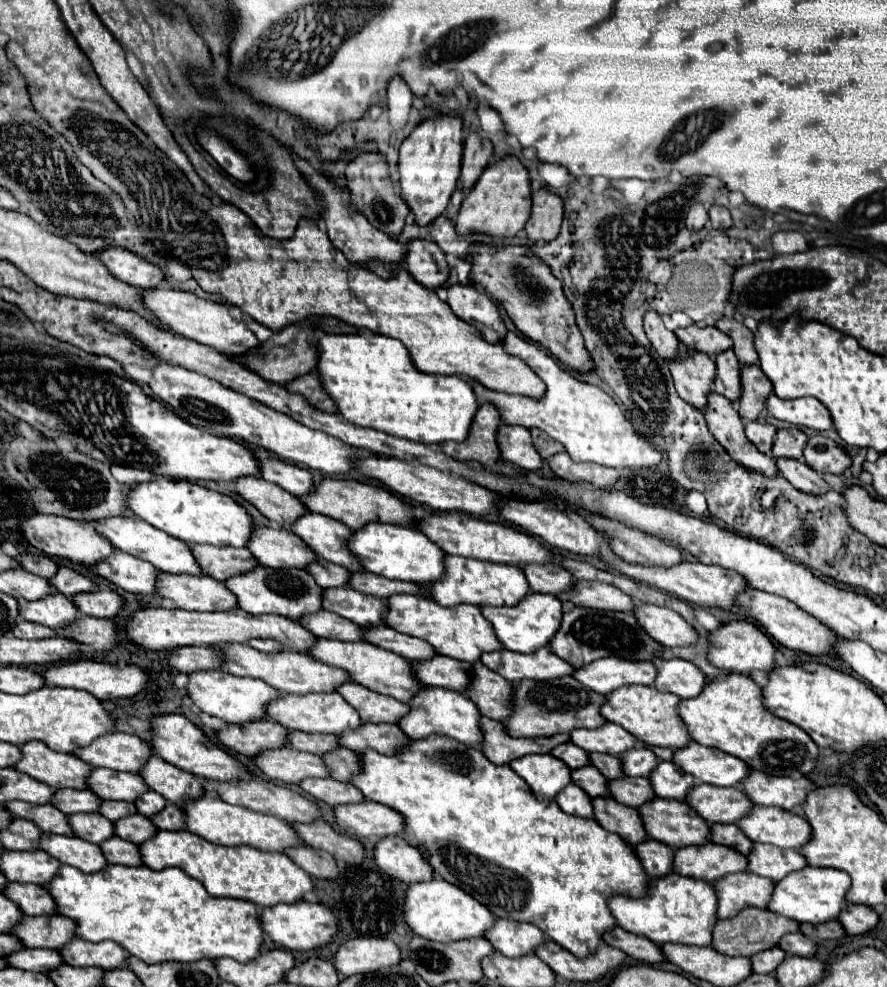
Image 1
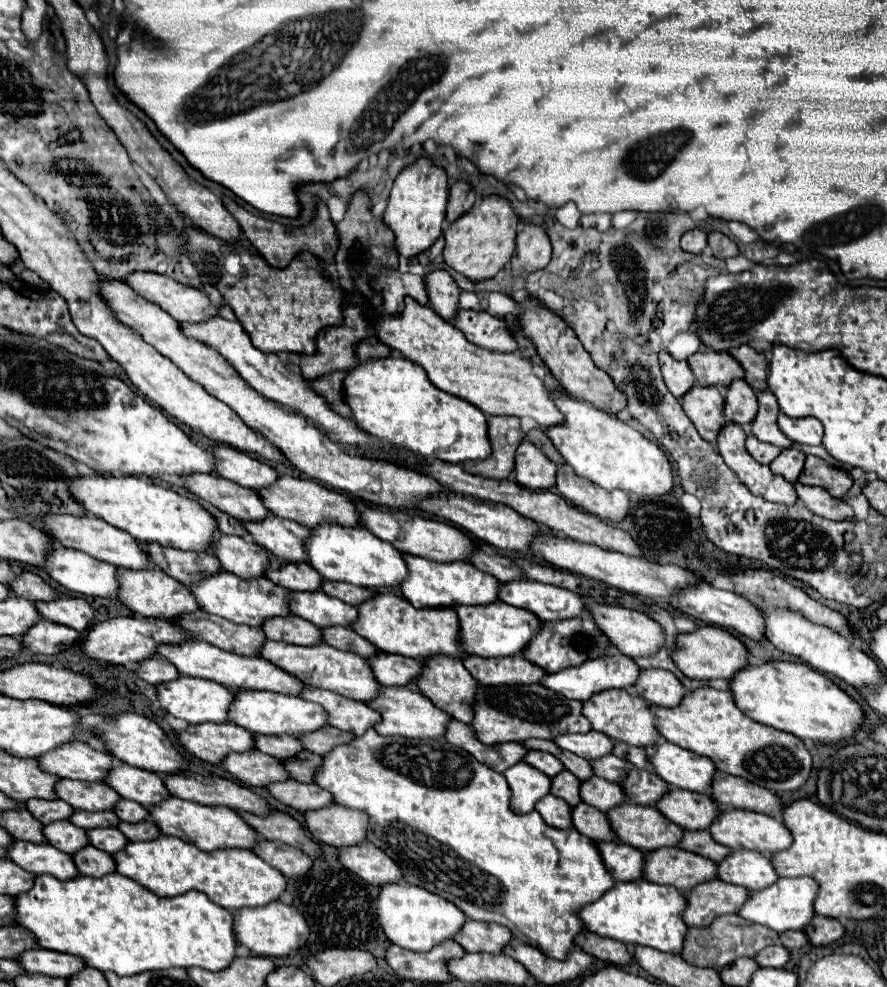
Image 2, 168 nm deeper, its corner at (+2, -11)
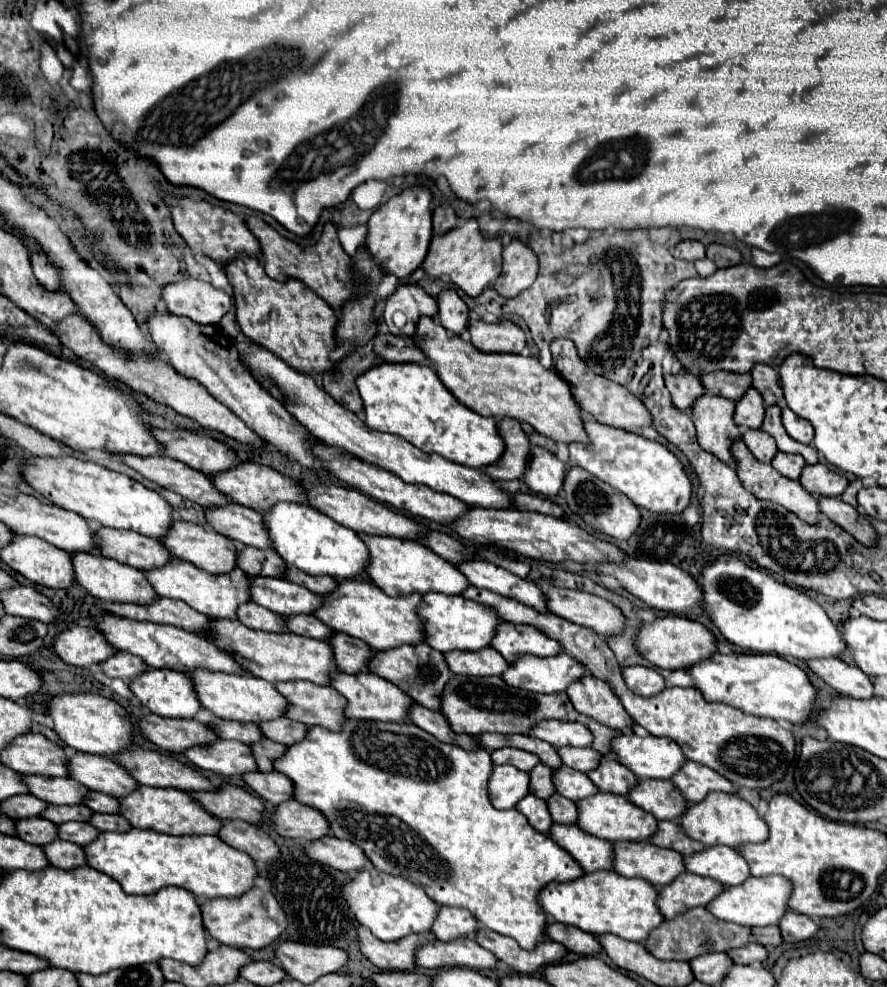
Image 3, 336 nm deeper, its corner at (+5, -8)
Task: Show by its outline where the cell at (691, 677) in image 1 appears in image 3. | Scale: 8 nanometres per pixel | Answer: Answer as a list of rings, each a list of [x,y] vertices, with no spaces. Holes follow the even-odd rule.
[[[633,665],[633,667],[625,667],[623,669],[623,679],[627,683],[627,687],[643,697],[651,697],[657,695],[665,689],[665,679],[651,667],[645,665]]]

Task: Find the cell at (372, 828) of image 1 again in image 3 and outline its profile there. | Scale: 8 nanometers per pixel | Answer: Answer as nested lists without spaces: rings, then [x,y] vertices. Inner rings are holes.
[[[295,799],[287,801],[285,805],[279,805],[271,821],[279,835],[303,843],[313,843],[331,835],[331,825],[327,817],[319,809],[303,805]]]

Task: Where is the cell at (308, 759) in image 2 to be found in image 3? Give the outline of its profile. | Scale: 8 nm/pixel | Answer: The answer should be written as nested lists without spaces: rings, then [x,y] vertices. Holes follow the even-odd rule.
[[[261,741],[259,745],[251,745],[253,753],[255,753],[255,759],[259,759],[259,771],[267,773],[267,771],[273,771],[273,763],[275,759],[283,757],[285,751],[287,751],[287,745],[281,745],[281,743],[275,743],[275,741]]]

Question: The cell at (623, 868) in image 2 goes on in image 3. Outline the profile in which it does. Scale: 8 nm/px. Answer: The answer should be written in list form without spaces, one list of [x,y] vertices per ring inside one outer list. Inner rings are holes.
[[[553,825],[549,835],[561,843],[587,873],[613,869],[613,845],[609,841],[589,835],[575,825]]]

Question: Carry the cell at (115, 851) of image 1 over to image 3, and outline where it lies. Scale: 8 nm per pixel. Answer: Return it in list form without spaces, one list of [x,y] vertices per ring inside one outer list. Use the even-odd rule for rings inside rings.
[[[63,839],[55,841],[55,845],[45,845],[43,851],[45,851],[49,863],[59,869],[77,869],[77,867],[87,865],[85,849],[75,843],[63,841]]]

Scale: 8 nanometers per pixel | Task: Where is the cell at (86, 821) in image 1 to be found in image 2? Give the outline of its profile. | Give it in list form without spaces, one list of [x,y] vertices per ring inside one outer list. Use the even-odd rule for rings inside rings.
[[[68,820],[44,826],[44,836],[46,836],[46,842],[50,842],[54,848],[66,854],[74,854],[88,844],[86,832]]]

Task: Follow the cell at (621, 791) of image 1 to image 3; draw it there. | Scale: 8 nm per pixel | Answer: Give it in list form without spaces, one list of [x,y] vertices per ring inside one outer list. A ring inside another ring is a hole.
[[[571,767],[555,769],[553,779],[555,779],[555,789],[559,791],[559,795],[563,795],[575,803],[581,799],[587,799],[599,791],[599,789],[595,789],[593,781],[589,781],[589,777],[585,773],[579,773]]]

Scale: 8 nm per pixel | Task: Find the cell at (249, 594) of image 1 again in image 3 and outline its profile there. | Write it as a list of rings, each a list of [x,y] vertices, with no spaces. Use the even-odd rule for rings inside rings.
[[[177,561],[177,563],[169,563],[165,567],[149,571],[147,579],[151,581],[151,585],[155,585],[155,591],[161,597],[181,599],[195,611],[213,619],[237,619],[239,605],[251,601],[251,583],[249,583],[249,577],[241,569],[215,575],[203,569],[197,569],[195,565],[187,561],[181,561],[181,563]]]

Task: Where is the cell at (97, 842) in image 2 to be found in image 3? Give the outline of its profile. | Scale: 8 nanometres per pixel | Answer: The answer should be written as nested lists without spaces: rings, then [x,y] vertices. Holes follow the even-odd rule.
[[[69,821],[59,825],[59,839],[77,843],[81,847],[93,843],[99,837],[99,831],[91,825],[91,823],[77,823],[77,821]]]

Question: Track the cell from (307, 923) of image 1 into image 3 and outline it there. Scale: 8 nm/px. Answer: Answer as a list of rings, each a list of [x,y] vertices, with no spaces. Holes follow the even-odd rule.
[[[251,889],[243,901],[205,901],[203,909],[203,923],[209,935],[225,945],[239,947],[239,949],[263,949],[271,945],[279,935],[287,929],[287,915],[279,901],[261,889]]]

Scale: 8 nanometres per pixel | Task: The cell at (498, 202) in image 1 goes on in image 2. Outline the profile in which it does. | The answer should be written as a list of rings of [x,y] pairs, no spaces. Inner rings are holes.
[[[488,196],[480,202],[480,208],[474,206],[468,214],[460,216],[456,222],[444,230],[444,262],[466,276],[470,282],[482,282],[494,278],[514,254],[514,238],[518,228],[518,216],[510,208],[510,202],[498,196]]]

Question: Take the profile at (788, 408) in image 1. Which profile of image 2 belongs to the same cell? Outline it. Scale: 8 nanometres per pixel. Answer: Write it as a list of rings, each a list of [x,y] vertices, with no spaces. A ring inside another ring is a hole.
[[[780,412],[778,426],[796,444],[810,444],[810,446],[822,444],[824,428],[816,418],[788,418],[786,414]]]

